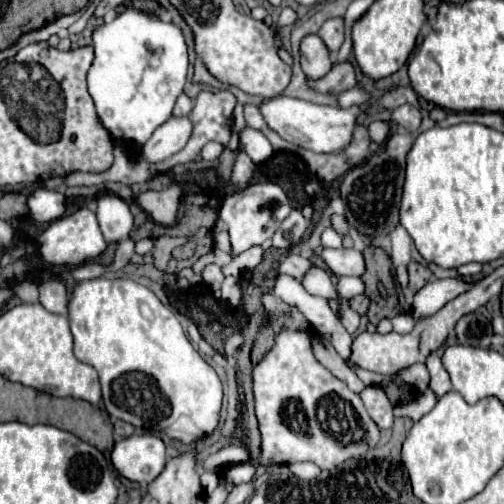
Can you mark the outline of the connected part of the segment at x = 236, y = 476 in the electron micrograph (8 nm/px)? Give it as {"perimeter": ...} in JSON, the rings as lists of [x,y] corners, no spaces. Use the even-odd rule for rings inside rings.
{"perimeter":[[[238,464],[226,472],[224,480],[232,482],[232,484],[242,484],[242,482],[248,482],[250,478],[254,478],[254,470],[256,468],[252,464]]]}

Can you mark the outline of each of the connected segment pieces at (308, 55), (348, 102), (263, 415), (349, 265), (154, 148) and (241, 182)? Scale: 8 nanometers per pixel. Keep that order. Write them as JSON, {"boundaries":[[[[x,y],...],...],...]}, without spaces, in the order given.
{"boundaries":[[[[316,34],[306,36],[302,40],[300,54],[302,54],[300,64],[302,64],[302,70],[308,78],[320,80],[330,72],[330,68],[332,68],[330,54],[328,54],[328,48],[324,46],[324,42],[320,40],[320,36],[316,36]]],[[[354,86],[352,90],[346,90],[346,92],[342,92],[340,96],[338,96],[338,102],[340,102],[340,106],[342,108],[350,108],[350,106],[360,106],[360,104],[366,104],[368,102],[368,96],[358,88],[358,86]]],[[[284,330],[276,336],[272,350],[254,368],[254,398],[262,434],[262,464],[314,462],[320,470],[332,470],[350,458],[360,458],[380,440],[380,428],[368,416],[360,396],[314,358],[310,330]]],[[[324,248],[320,252],[320,258],[328,266],[328,270],[332,270],[338,276],[362,276],[366,272],[364,254],[358,248]]],[[[170,118],[168,122],[164,122],[146,144],[142,144],[140,150],[140,158],[156,164],[156,162],[164,162],[166,158],[170,158],[172,154],[176,154],[178,150],[182,150],[188,142],[192,134],[192,122],[190,118]]],[[[238,148],[234,168],[232,168],[232,184],[240,186],[240,188],[248,186],[254,176],[254,170],[256,170],[256,164],[252,162],[252,158],[242,148]]]]}

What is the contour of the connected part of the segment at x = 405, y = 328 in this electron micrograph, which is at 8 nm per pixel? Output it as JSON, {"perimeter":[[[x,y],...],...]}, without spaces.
{"perimeter":[[[401,313],[400,316],[394,316],[392,318],[392,324],[394,324],[394,332],[398,334],[408,334],[412,328],[414,328],[414,318],[409,313]]]}

